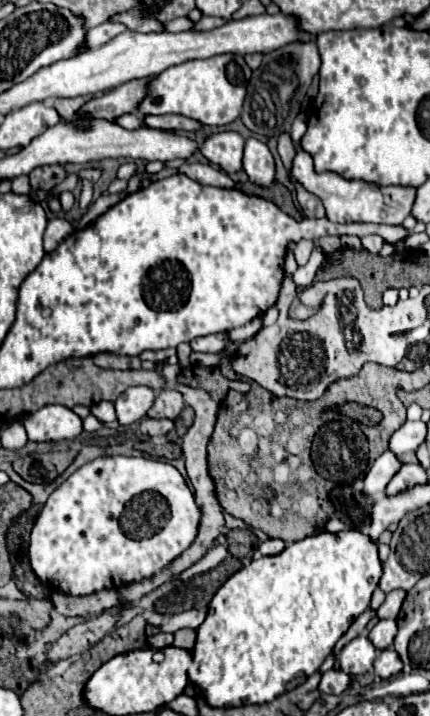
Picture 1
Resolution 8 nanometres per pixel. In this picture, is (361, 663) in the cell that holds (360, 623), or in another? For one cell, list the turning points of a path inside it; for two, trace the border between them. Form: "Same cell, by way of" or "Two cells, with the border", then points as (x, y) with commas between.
Two cells, with the border (336, 656), (342, 651), (342, 648), (344, 648), (344, 646), (346, 646), (348, 642), (351, 642), (354, 638), (357, 638), (358, 636), (366, 634)

